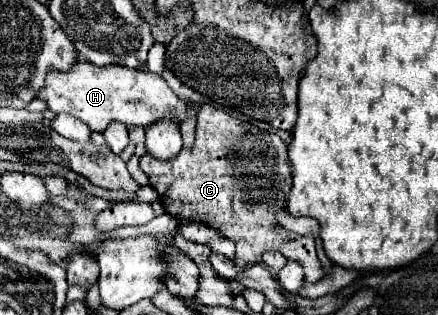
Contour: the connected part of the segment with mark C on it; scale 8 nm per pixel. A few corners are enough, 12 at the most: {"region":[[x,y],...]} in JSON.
{"region":[[212,105],[196,143],[140,167],[166,213],[204,221],[248,265],[280,251],[324,269],[314,237],[278,235],[286,143]]}

